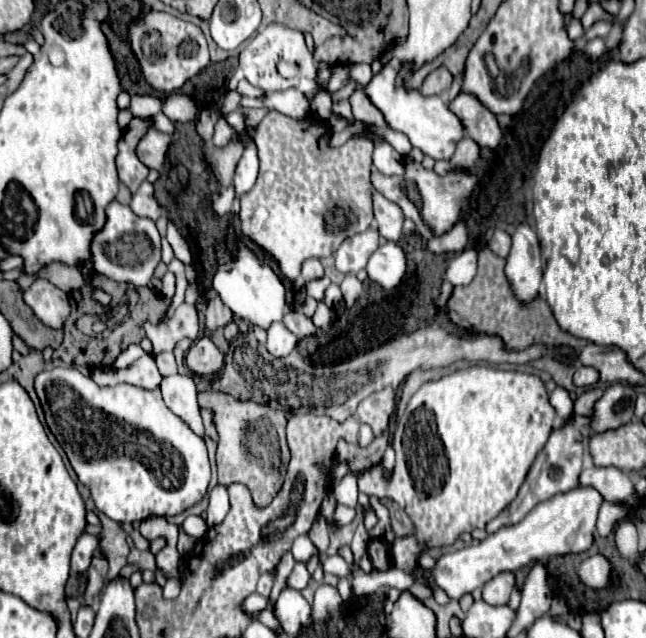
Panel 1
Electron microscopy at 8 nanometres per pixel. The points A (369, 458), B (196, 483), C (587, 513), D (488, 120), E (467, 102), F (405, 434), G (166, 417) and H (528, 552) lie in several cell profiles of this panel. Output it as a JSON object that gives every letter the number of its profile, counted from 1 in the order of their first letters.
{"A":1,"B":2,"C":3,"D":4,"E":4,"F":5,"G":2,"H":3}

